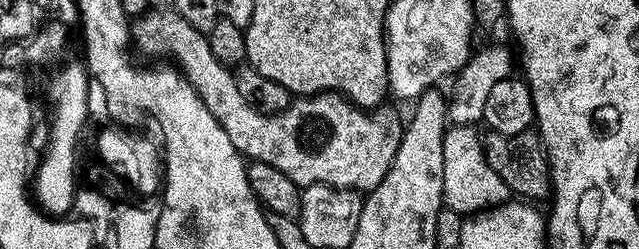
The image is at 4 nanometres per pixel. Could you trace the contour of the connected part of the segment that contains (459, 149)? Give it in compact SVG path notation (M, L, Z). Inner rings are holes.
M452 127L447 130L444 139L445 185L443 204L461 215L483 213L485 209L493 209L496 205L503 205L510 197L506 183L498 177L497 172L487 162L487 155L484 154L484 142L481 134L476 134L475 131L476 129L472 127Z

